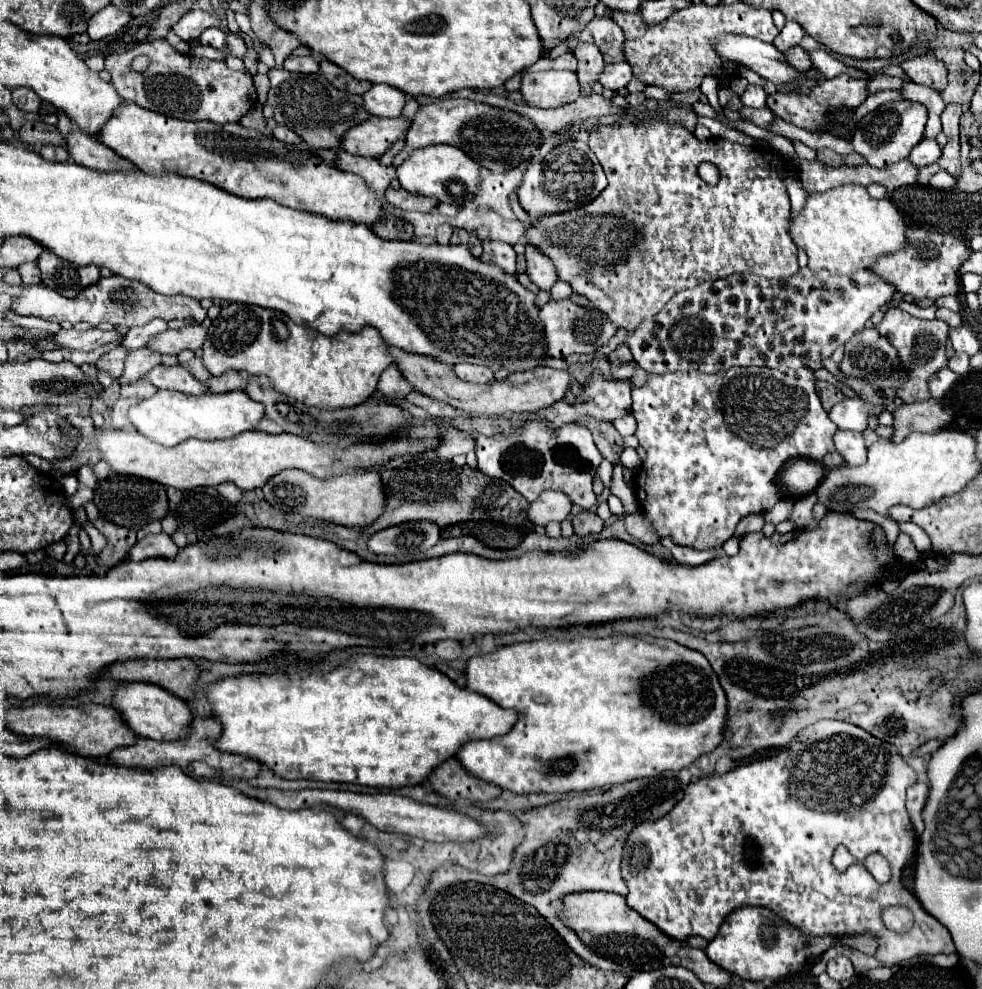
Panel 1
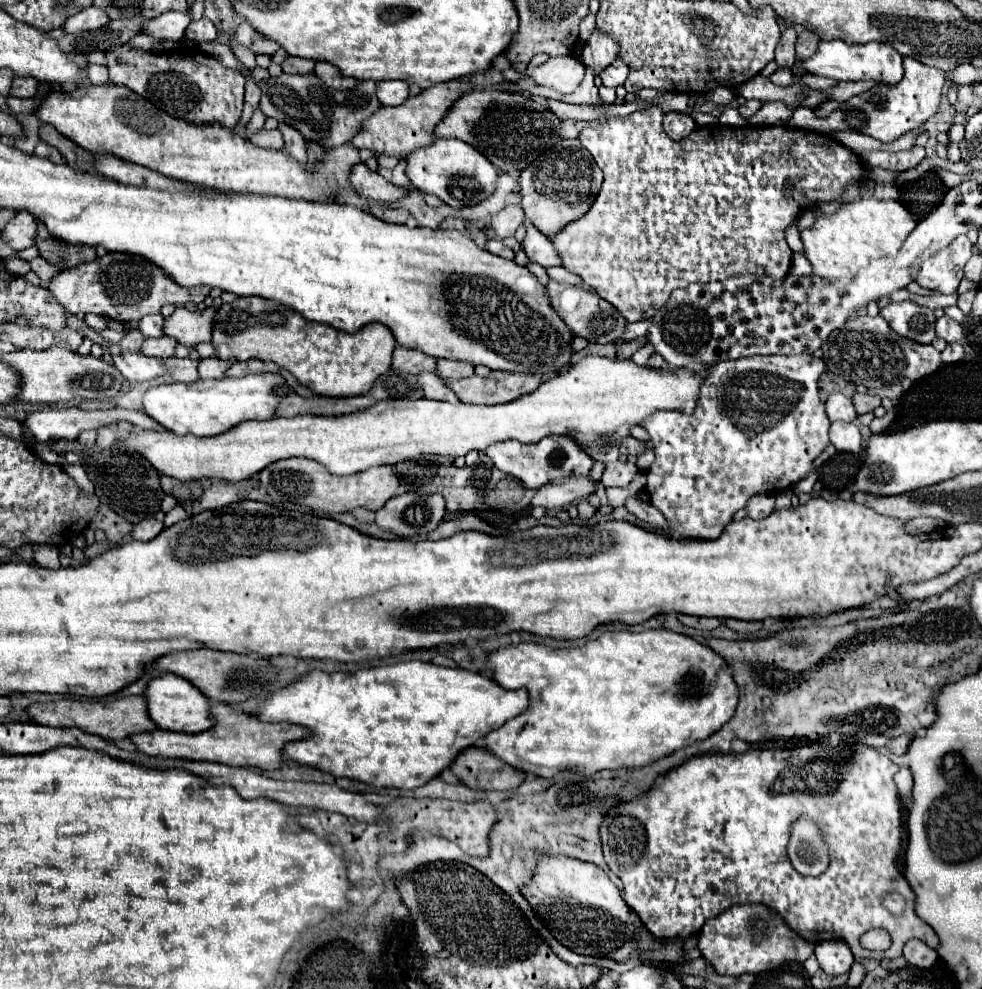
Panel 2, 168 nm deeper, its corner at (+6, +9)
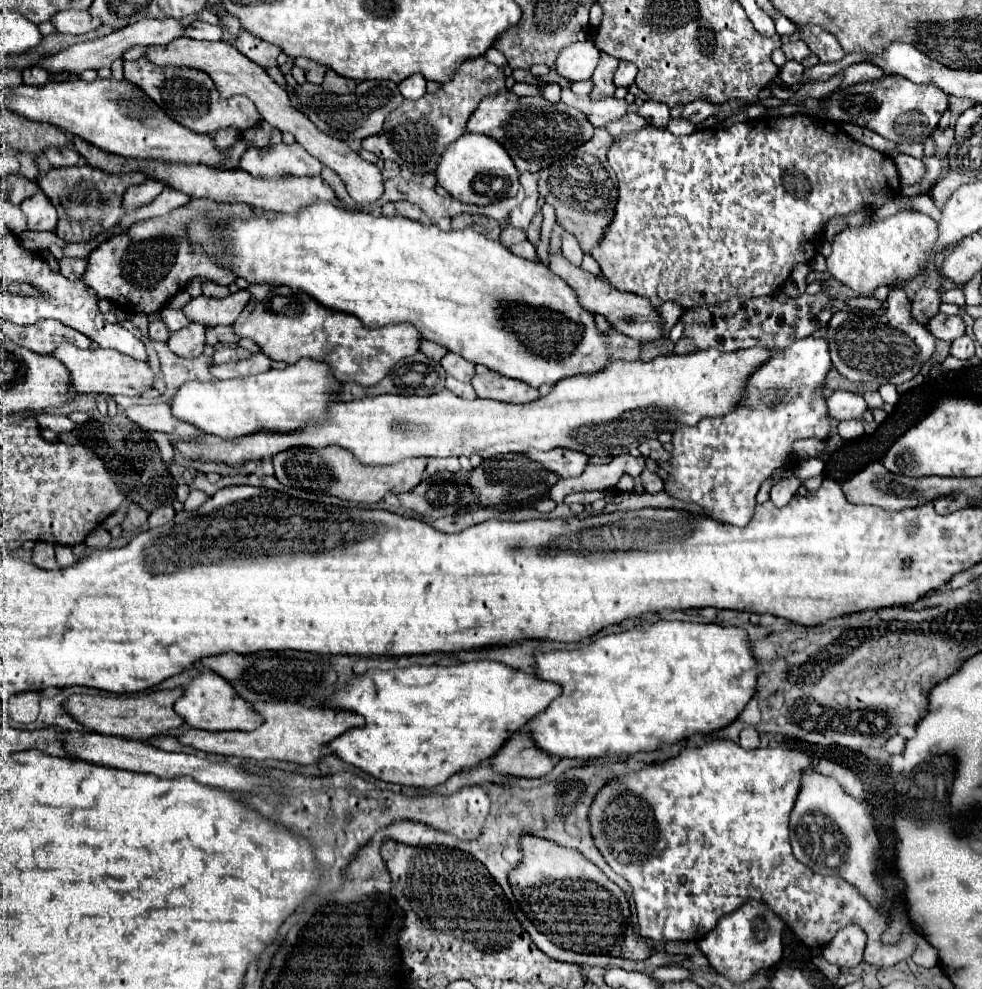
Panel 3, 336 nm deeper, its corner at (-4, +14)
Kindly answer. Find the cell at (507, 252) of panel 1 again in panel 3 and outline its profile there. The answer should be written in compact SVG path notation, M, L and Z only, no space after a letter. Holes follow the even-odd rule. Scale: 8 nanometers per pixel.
M528 240L512 246L510 250L512 250L516 256L522 256L522 258L526 258L526 260L536 260L536 248L534 248Z

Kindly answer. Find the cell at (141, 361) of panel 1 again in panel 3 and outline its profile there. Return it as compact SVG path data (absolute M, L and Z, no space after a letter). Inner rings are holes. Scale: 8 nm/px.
M188 324L186 328L178 330L178 332L172 332L170 334L170 340L168 340L168 348L182 356L182 358L198 358L202 356L204 352L204 346L206 346L206 338L204 338L204 326L202 324Z

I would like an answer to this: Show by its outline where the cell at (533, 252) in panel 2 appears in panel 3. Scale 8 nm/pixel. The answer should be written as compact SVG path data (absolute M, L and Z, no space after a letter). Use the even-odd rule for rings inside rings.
M564 232L562 236L562 254L576 266L582 264L582 258L584 258L584 252L580 250L578 246L578 240L574 240L574 234L570 232Z

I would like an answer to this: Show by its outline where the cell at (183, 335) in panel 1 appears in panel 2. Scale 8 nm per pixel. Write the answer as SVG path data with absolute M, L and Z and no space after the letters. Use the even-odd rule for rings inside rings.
M178 307L164 323L164 335L176 339L186 347L194 347L202 341L210 341L212 337L212 317L214 311L210 307L202 311L188 311Z

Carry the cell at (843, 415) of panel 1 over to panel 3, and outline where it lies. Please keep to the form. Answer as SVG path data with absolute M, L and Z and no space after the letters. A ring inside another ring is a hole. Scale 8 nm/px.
M844 390L834 392L826 400L826 406L828 406L830 418L836 418L836 420L850 420L850 418L860 420L862 414L868 410L868 406L860 394L852 394L852 392L844 392Z

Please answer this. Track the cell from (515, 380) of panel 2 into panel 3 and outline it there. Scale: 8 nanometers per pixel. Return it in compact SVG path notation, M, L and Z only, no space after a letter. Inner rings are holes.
M486 372L486 374L476 374L472 378L472 386L478 394L478 398L490 398L498 402L510 402L510 404L526 404L536 398L540 398L538 390L514 380L506 378L498 372Z

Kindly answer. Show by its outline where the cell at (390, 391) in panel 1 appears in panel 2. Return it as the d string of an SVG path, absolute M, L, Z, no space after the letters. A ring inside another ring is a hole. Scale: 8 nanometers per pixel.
M396 347L394 355L392 355L392 369L394 371L404 371L404 373L434 373L436 371L436 361L420 351L414 349L404 349L404 347Z

